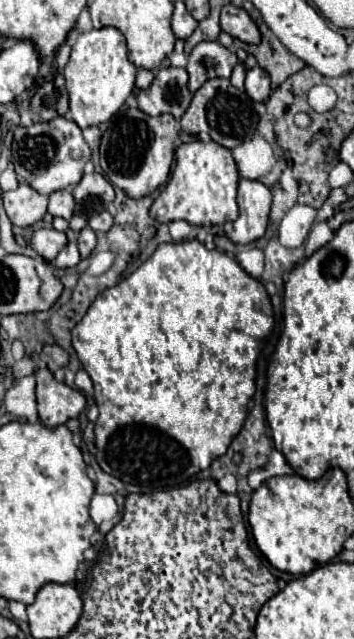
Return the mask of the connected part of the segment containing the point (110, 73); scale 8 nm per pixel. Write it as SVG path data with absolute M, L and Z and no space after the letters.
M99 28L79 34L63 70L69 92L69 114L77 126L89 128L107 122L133 92L135 72L137 68L127 58L125 38L117 28Z

